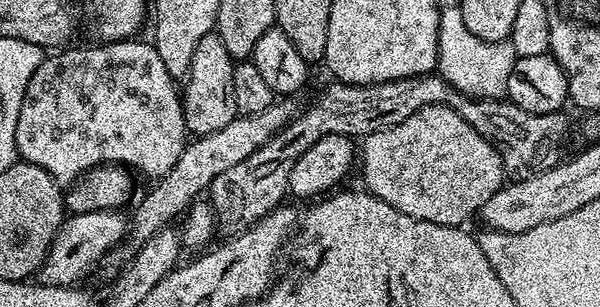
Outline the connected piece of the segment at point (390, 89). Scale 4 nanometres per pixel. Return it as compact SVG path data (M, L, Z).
M436 73L403 77L399 81L383 81L375 85L336 81L330 84L310 105L309 111L302 115L301 112L294 114L293 120L279 134L271 137L267 145L255 149L247 161L239 161L239 165L215 177L207 192L207 199L212 203L213 212L217 214L217 222L222 228L248 229L270 215L276 207L282 206L284 199L281 198L289 195L289 178L295 161L299 161L299 157L303 157L303 153L307 153L307 149L311 149L319 137L364 137L385 127L399 125L399 121L407 121L411 113L436 103L459 113L459 117L463 117L471 129L478 131L497 150L505 166L505 174L509 177L524 176L534 166L533 159L559 146L569 131L569 119L561 111L529 115L505 99L469 99Z

